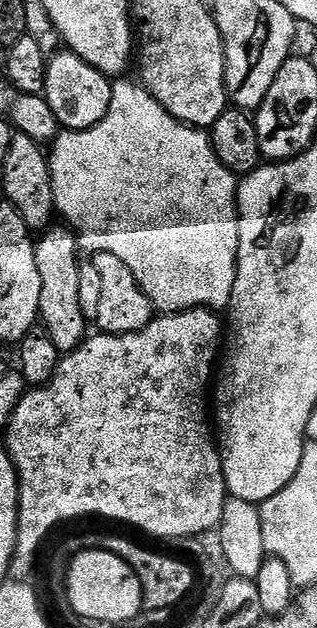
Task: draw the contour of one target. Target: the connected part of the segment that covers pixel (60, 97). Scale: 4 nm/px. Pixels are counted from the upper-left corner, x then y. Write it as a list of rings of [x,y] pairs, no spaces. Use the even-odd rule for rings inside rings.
[[[60,50],[57,56],[53,55],[48,62],[46,82],[42,93],[48,101],[50,110],[54,110],[54,118],[59,122],[61,129],[69,132],[81,132],[93,128],[110,110],[113,81],[103,76],[97,68],[90,66],[78,54],[67,50]]]

